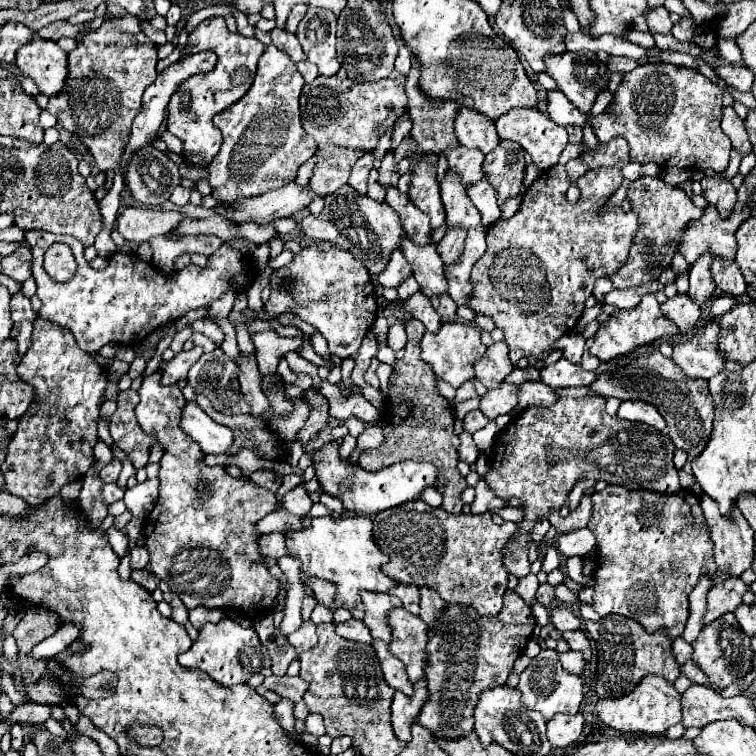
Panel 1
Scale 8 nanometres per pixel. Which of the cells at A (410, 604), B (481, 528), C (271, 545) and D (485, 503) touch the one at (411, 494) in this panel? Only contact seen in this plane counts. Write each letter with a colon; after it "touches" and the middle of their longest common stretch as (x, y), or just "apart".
A: apart
B: touches (395, 507)
C: apart
D: apart

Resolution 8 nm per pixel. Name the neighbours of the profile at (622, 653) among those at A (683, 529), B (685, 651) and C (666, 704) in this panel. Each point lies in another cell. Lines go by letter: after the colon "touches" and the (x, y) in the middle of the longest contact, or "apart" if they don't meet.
A: touches (639, 623)
B: touches (672, 654)
C: touches (636, 686)

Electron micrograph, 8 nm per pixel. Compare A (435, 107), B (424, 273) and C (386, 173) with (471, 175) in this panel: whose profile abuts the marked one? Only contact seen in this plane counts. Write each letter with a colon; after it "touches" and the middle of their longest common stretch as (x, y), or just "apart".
A: touches (449, 148)
B: apart
C: apart

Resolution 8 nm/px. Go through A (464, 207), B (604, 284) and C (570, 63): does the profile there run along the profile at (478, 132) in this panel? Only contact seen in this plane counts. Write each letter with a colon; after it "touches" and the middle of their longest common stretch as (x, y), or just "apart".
A: apart
B: apart
C: apart

